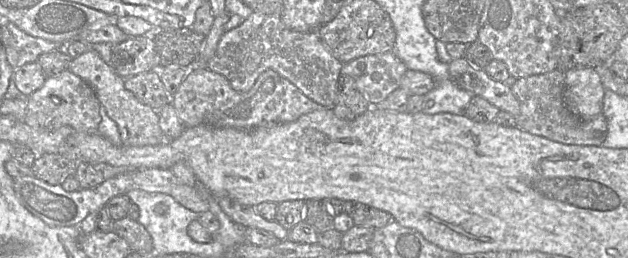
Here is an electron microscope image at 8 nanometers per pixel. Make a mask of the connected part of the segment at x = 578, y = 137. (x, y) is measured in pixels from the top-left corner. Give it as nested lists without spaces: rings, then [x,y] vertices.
[[[553,70],[516,80],[511,91],[519,101],[517,127],[564,144],[601,146],[607,136],[606,118],[600,113],[594,118],[584,120],[570,111],[564,100],[564,72]]]

